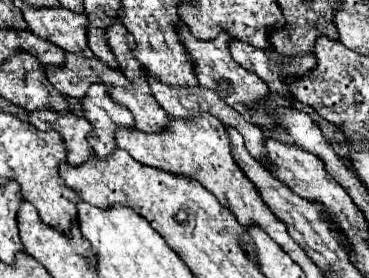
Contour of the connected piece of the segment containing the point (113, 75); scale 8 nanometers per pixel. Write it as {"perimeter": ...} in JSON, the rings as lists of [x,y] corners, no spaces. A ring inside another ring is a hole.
{"perimeter":[[[66,55],[68,67],[46,67],[48,81],[66,97],[86,97],[92,83],[130,87],[122,71],[112,71],[100,59],[80,59],[80,55]]]}

